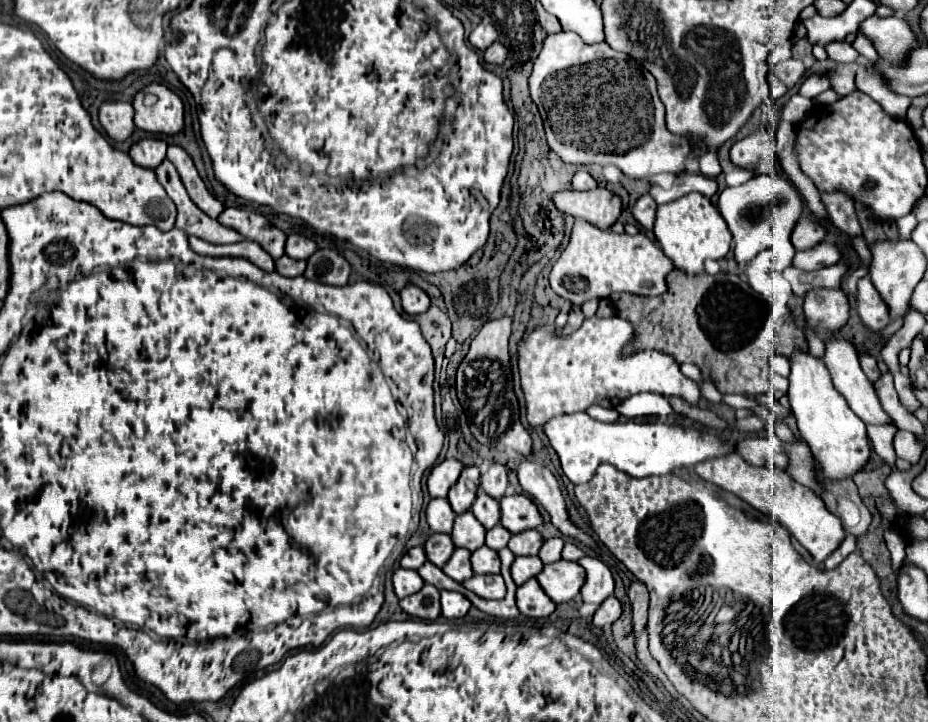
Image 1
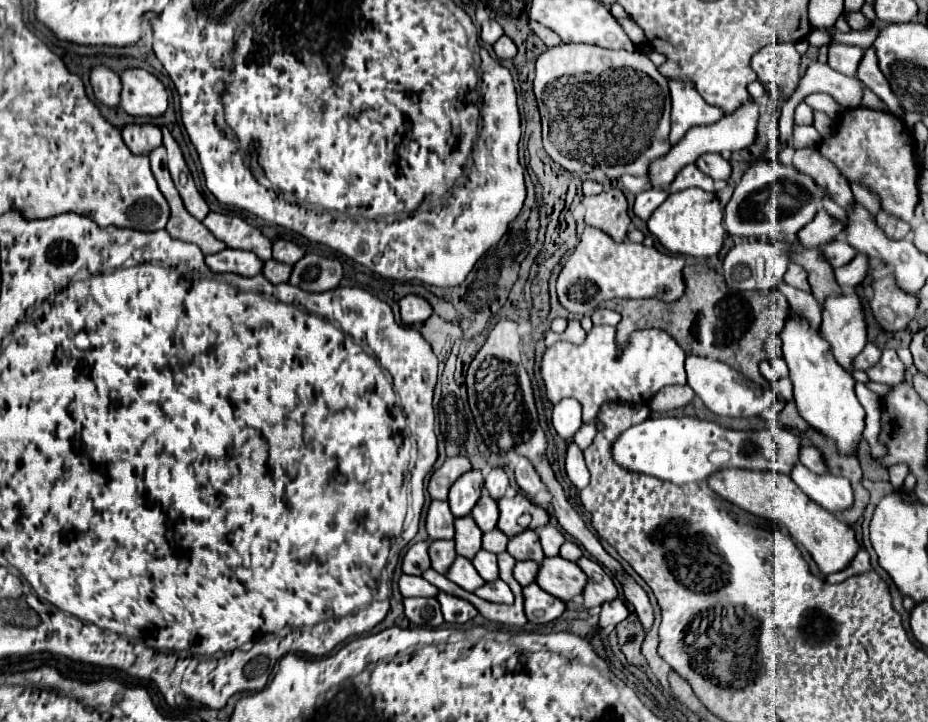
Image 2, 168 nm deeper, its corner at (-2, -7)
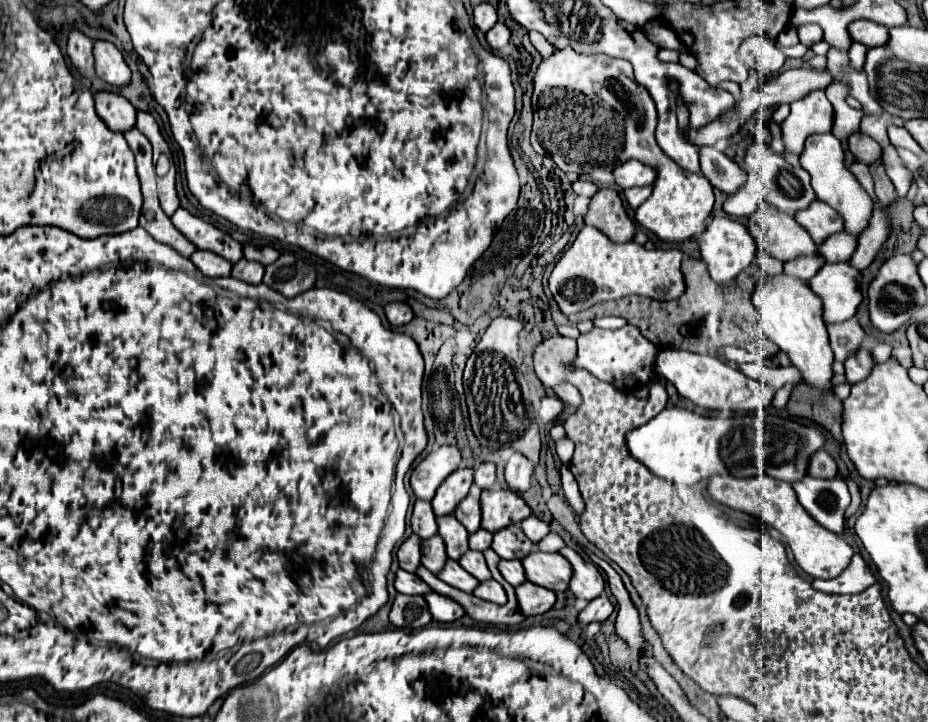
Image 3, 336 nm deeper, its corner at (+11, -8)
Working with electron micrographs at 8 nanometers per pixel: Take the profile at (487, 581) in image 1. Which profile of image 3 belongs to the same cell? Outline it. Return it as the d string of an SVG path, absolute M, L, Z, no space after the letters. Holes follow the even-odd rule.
M486 580L486 582L482 582L482 584L474 590L474 594L476 594L478 598L488 600L488 602L494 602L494 604L506 604L506 598L494 598L494 596L506 596L504 588L502 588L496 580Z

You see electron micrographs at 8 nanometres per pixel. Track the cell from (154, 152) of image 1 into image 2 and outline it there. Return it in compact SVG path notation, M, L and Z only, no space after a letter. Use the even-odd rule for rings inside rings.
M125 125L121 129L121 137L135 155L149 155L155 147L163 145L161 129L155 125Z

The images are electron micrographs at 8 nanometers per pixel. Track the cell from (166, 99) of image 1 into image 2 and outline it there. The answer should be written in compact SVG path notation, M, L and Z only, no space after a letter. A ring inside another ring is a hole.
M131 69L121 75L121 107L131 117L161 117L167 111L165 85L143 69Z

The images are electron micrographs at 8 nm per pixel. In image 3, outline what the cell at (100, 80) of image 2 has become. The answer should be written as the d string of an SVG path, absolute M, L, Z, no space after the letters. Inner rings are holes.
M70 30L68 36L68 56L72 64L88 78L94 76L94 56L92 56L92 40L80 30Z

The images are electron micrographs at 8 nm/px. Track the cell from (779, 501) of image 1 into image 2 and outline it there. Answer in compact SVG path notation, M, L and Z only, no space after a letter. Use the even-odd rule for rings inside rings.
M721 469L709 479L709 487L721 495L723 499L735 503L737 507L771 521L777 521L789 529L789 535L799 541L819 565L821 573L829 575L839 569L845 569L849 561L859 551L859 543L855 539L853 529L839 521L835 515L819 507L813 499L807 499L799 487L789 479L789 475L775 471L743 471L743 469Z

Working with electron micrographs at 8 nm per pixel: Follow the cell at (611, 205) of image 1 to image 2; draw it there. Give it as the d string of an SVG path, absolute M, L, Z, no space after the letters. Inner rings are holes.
M619 189L585 197L585 223L603 229L615 241L625 241L631 223L627 215L627 199Z

